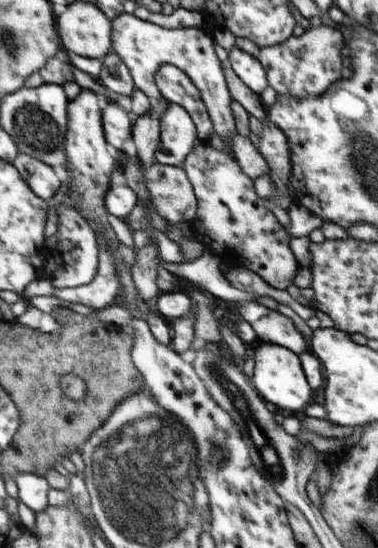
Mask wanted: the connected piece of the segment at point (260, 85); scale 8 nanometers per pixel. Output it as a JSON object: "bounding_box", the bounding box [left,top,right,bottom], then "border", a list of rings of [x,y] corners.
{"bounding_box":[228,46,268,96],"border":[[[234,46],[228,55],[229,62],[235,74],[259,96],[268,87],[265,68],[257,60],[255,55],[251,55],[238,47]]]}

